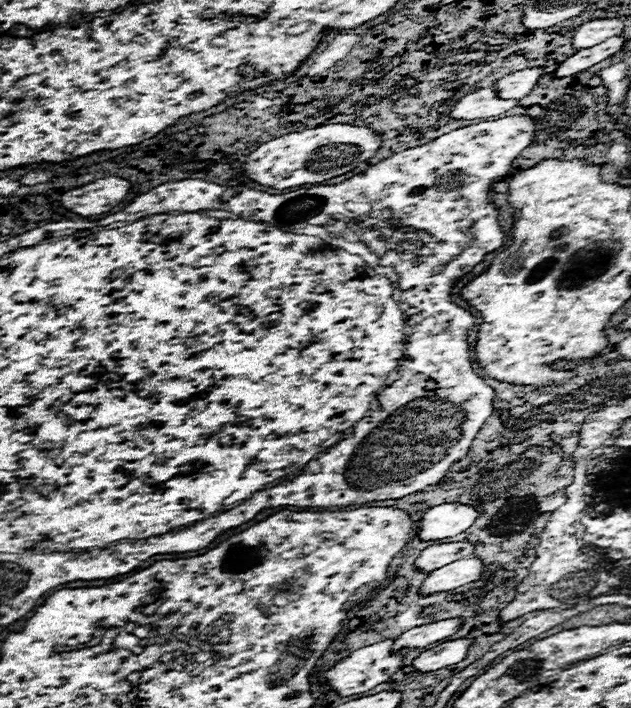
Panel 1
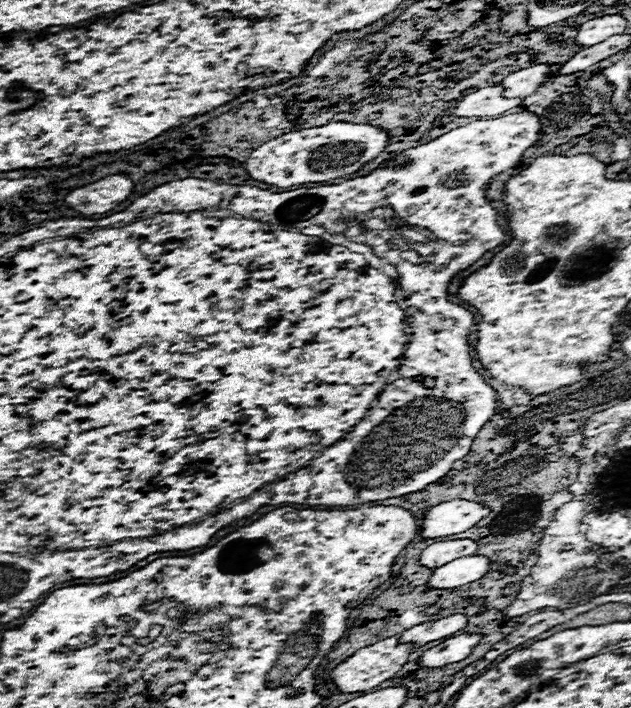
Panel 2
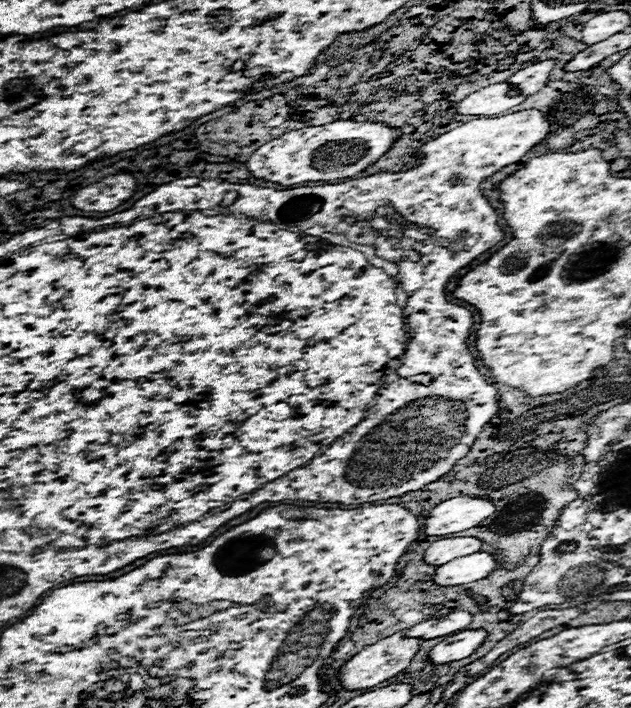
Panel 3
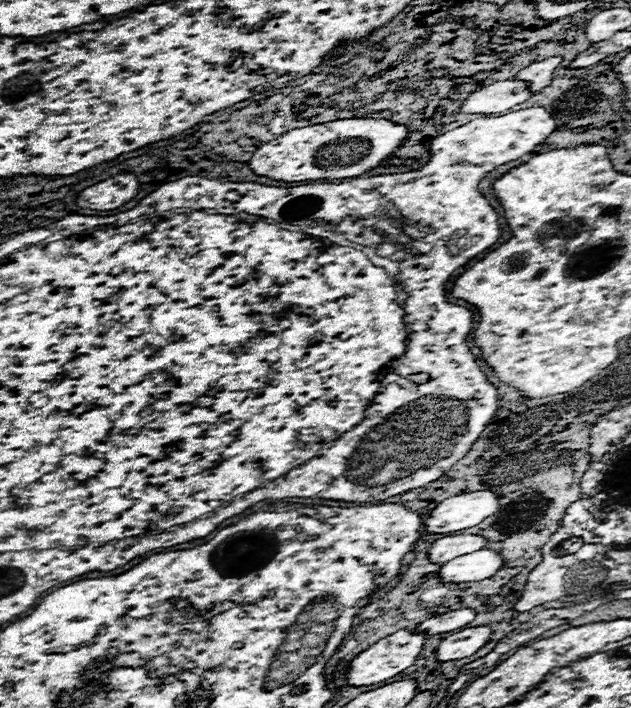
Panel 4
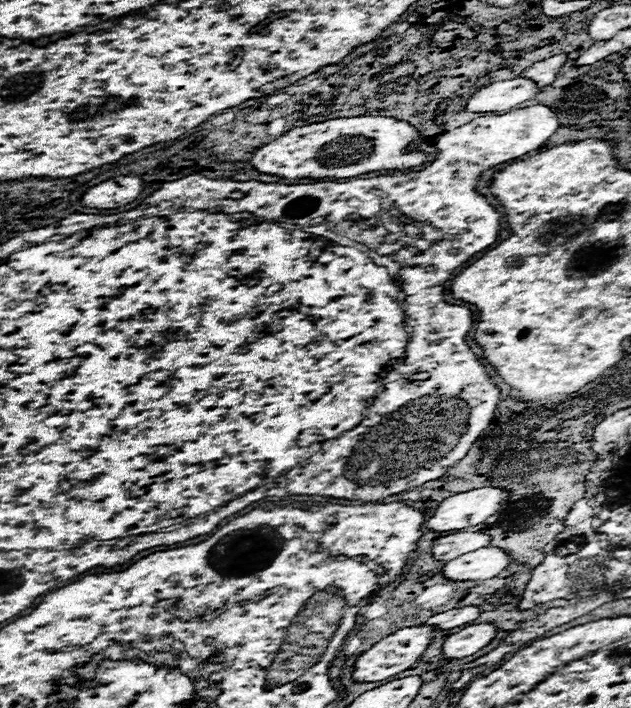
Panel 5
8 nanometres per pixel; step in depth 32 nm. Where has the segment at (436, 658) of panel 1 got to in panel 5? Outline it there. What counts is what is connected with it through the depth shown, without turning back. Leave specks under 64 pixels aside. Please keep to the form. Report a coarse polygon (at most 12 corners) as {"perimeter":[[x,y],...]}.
{"perimeter":[[474,624],[448,636],[444,658],[466,658],[496,636],[494,624]]}

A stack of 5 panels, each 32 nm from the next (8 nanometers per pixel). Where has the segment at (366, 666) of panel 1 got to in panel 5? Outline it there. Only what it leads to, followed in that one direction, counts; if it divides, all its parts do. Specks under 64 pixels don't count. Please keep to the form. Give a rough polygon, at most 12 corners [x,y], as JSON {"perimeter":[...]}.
{"perimeter":[[430,626],[402,628],[356,658],[354,682],[410,668],[432,640]]}

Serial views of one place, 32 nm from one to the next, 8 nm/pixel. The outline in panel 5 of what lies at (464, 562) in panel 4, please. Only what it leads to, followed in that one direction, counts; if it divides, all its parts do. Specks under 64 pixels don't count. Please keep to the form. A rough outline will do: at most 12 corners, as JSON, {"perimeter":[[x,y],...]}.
{"perimeter":[[480,548],[444,564],[446,580],[488,580],[510,564],[500,548]]}

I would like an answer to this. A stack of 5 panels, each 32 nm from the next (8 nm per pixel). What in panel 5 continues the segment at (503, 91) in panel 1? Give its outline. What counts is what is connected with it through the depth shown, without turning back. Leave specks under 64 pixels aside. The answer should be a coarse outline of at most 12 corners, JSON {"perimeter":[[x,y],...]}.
{"perimeter":[[564,54],[540,60],[520,76],[550,86],[558,68],[566,62]]}

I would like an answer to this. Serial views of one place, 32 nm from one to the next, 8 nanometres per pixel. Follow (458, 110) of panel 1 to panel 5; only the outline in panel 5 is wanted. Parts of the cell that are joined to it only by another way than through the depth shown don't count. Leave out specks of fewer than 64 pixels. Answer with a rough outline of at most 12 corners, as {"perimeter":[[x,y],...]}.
{"perimeter":[[512,78],[474,92],[468,112],[508,112],[540,90],[532,80]]}

